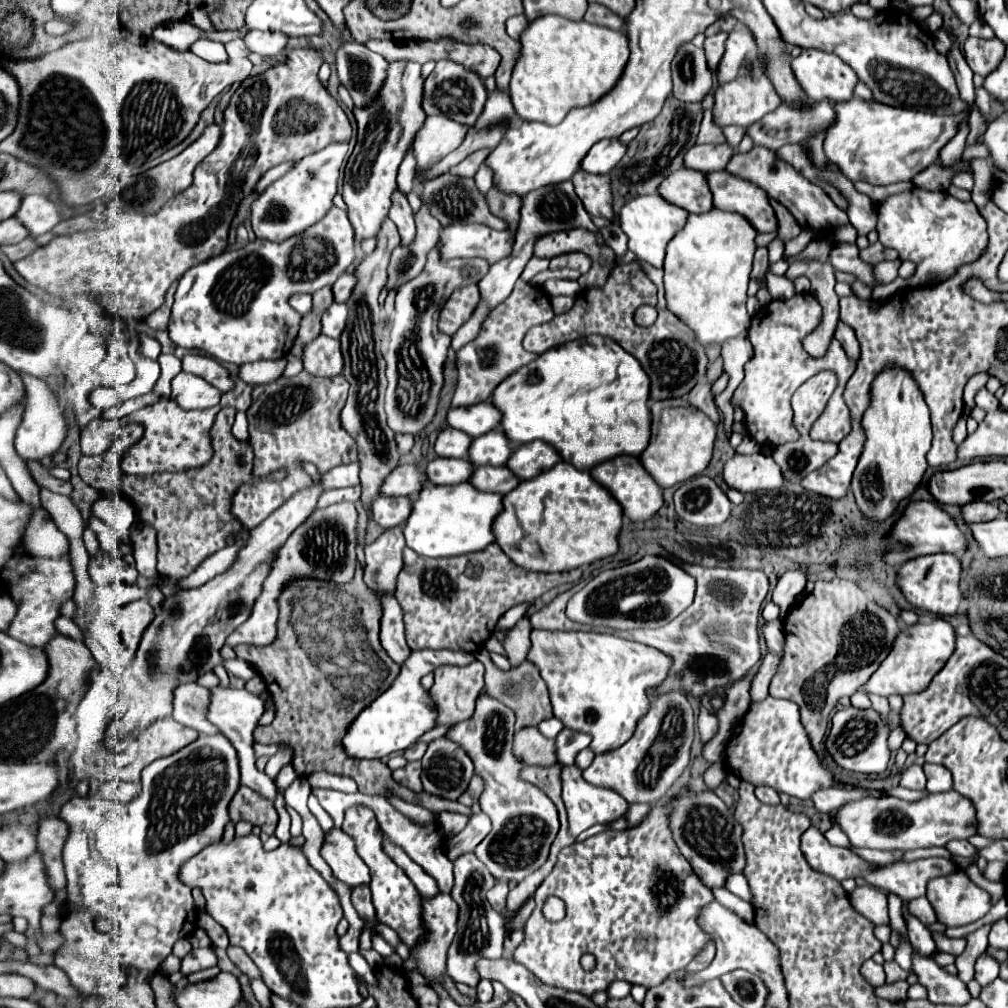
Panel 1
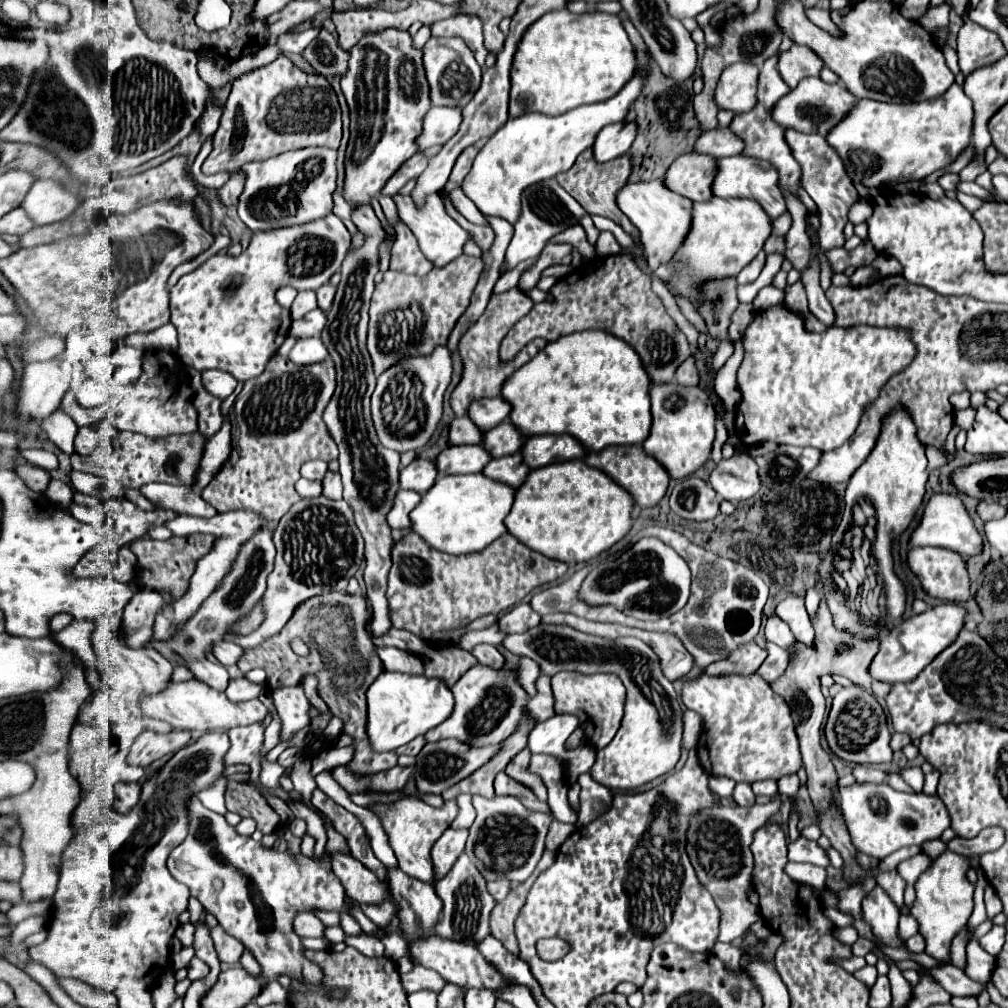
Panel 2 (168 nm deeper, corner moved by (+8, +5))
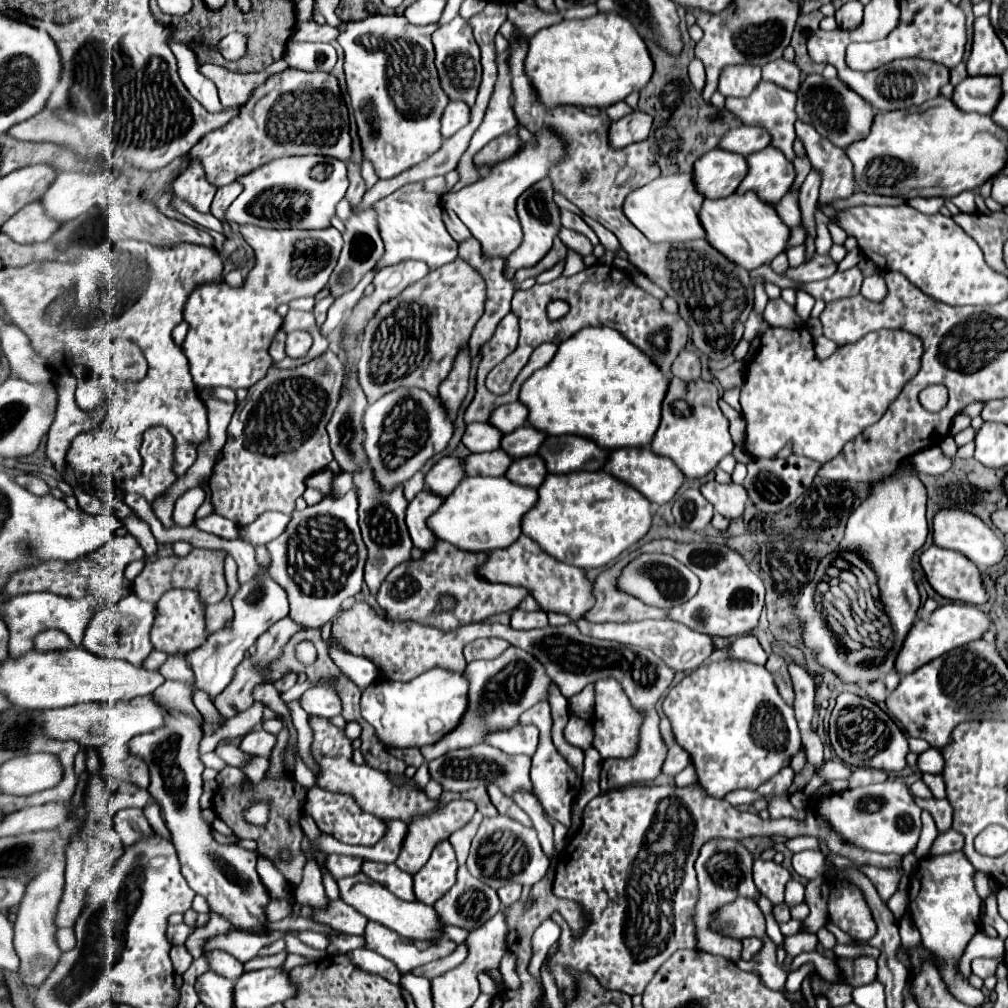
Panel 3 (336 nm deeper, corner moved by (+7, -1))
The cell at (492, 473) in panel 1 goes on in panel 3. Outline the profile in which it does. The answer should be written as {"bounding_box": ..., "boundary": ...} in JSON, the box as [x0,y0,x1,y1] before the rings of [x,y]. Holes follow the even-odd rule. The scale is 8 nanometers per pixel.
{"bounding_box":[505,456,547,488],"boundary":[[[541,456],[517,458],[511,462],[509,470],[505,472],[505,476],[511,482],[515,482],[519,486],[531,486],[531,488],[539,488],[545,474],[547,474],[547,470],[545,470],[545,462],[541,460]]]}

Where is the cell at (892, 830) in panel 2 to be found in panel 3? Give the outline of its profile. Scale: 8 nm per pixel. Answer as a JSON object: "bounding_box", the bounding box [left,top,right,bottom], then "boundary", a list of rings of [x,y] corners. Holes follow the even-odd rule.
{"bounding_box":[817,782,921,854],"boundary":[[[881,782],[865,788],[851,788],[831,794],[817,802],[819,812],[829,818],[831,826],[841,836],[863,850],[881,854],[911,854],[921,834],[921,808],[913,802],[911,792],[901,782]]]}

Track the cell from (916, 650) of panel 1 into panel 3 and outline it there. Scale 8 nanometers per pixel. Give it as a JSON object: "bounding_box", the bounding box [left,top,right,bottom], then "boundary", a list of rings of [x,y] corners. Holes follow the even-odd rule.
{"bounding_box":[895,602,991,674],"boundary":[[[961,602],[945,604],[945,606],[937,608],[929,618],[921,618],[911,626],[911,630],[903,642],[903,650],[899,652],[899,656],[895,660],[895,670],[899,674],[913,674],[917,668],[925,666],[927,662],[935,660],[937,656],[943,656],[945,652],[949,652],[953,648],[959,648],[963,644],[969,644],[969,642],[981,638],[983,632],[989,628],[989,624],[991,624],[989,616],[971,604],[961,604]]]}

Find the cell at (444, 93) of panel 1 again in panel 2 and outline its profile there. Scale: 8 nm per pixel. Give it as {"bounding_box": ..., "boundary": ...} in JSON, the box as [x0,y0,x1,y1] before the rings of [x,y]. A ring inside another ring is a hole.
{"bounding_box":[424,36,482,108],"boundary":[[[430,36],[430,40],[424,44],[424,68],[426,78],[430,84],[430,98],[432,106],[460,106],[464,108],[478,90],[478,84],[482,80],[482,70],[472,54],[472,50],[466,46],[466,42],[460,36],[452,38],[438,38]]]}

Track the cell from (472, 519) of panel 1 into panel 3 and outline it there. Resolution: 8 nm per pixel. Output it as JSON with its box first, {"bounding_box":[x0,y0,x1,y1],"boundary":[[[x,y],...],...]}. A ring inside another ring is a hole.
{"bounding_box":[427,478,537,552],"boundary":[[[463,478],[439,510],[427,518],[435,538],[445,540],[467,552],[489,552],[511,546],[521,536],[521,516],[537,502],[537,490],[509,482],[507,478]]]}

